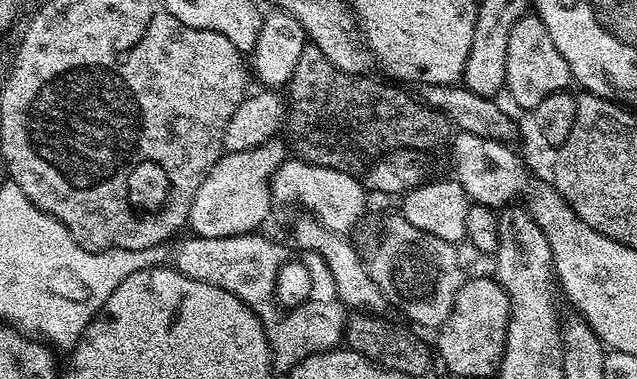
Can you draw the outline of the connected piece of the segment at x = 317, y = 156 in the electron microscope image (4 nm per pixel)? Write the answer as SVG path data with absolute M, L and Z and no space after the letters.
M308 43L305 44L302 55L298 55L298 63L294 66L294 73L290 75L286 84L286 133L290 138L290 145L293 150L296 149L301 158L310 162L312 165L321 165L322 167L330 167L337 169L343 173L350 173L353 175L359 174L361 171L368 168L373 161L378 157L383 157L385 153L394 151L395 149L422 149L425 151L432 151L435 145L440 145L449 140L453 136L454 127L446 119L446 115L442 115L437 109L431 109L430 106L425 105L420 100L419 96L407 93L407 88L401 87L396 83L389 83L387 80L375 81L372 75L357 75L355 73L347 73L338 67L334 67L334 63L330 63L330 59L326 59L326 55L322 55L322 51L317 45Z

